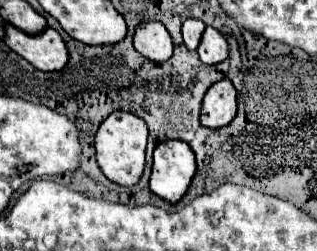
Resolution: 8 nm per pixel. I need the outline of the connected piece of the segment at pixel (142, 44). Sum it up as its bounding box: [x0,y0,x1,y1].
[134,21,172,63]

